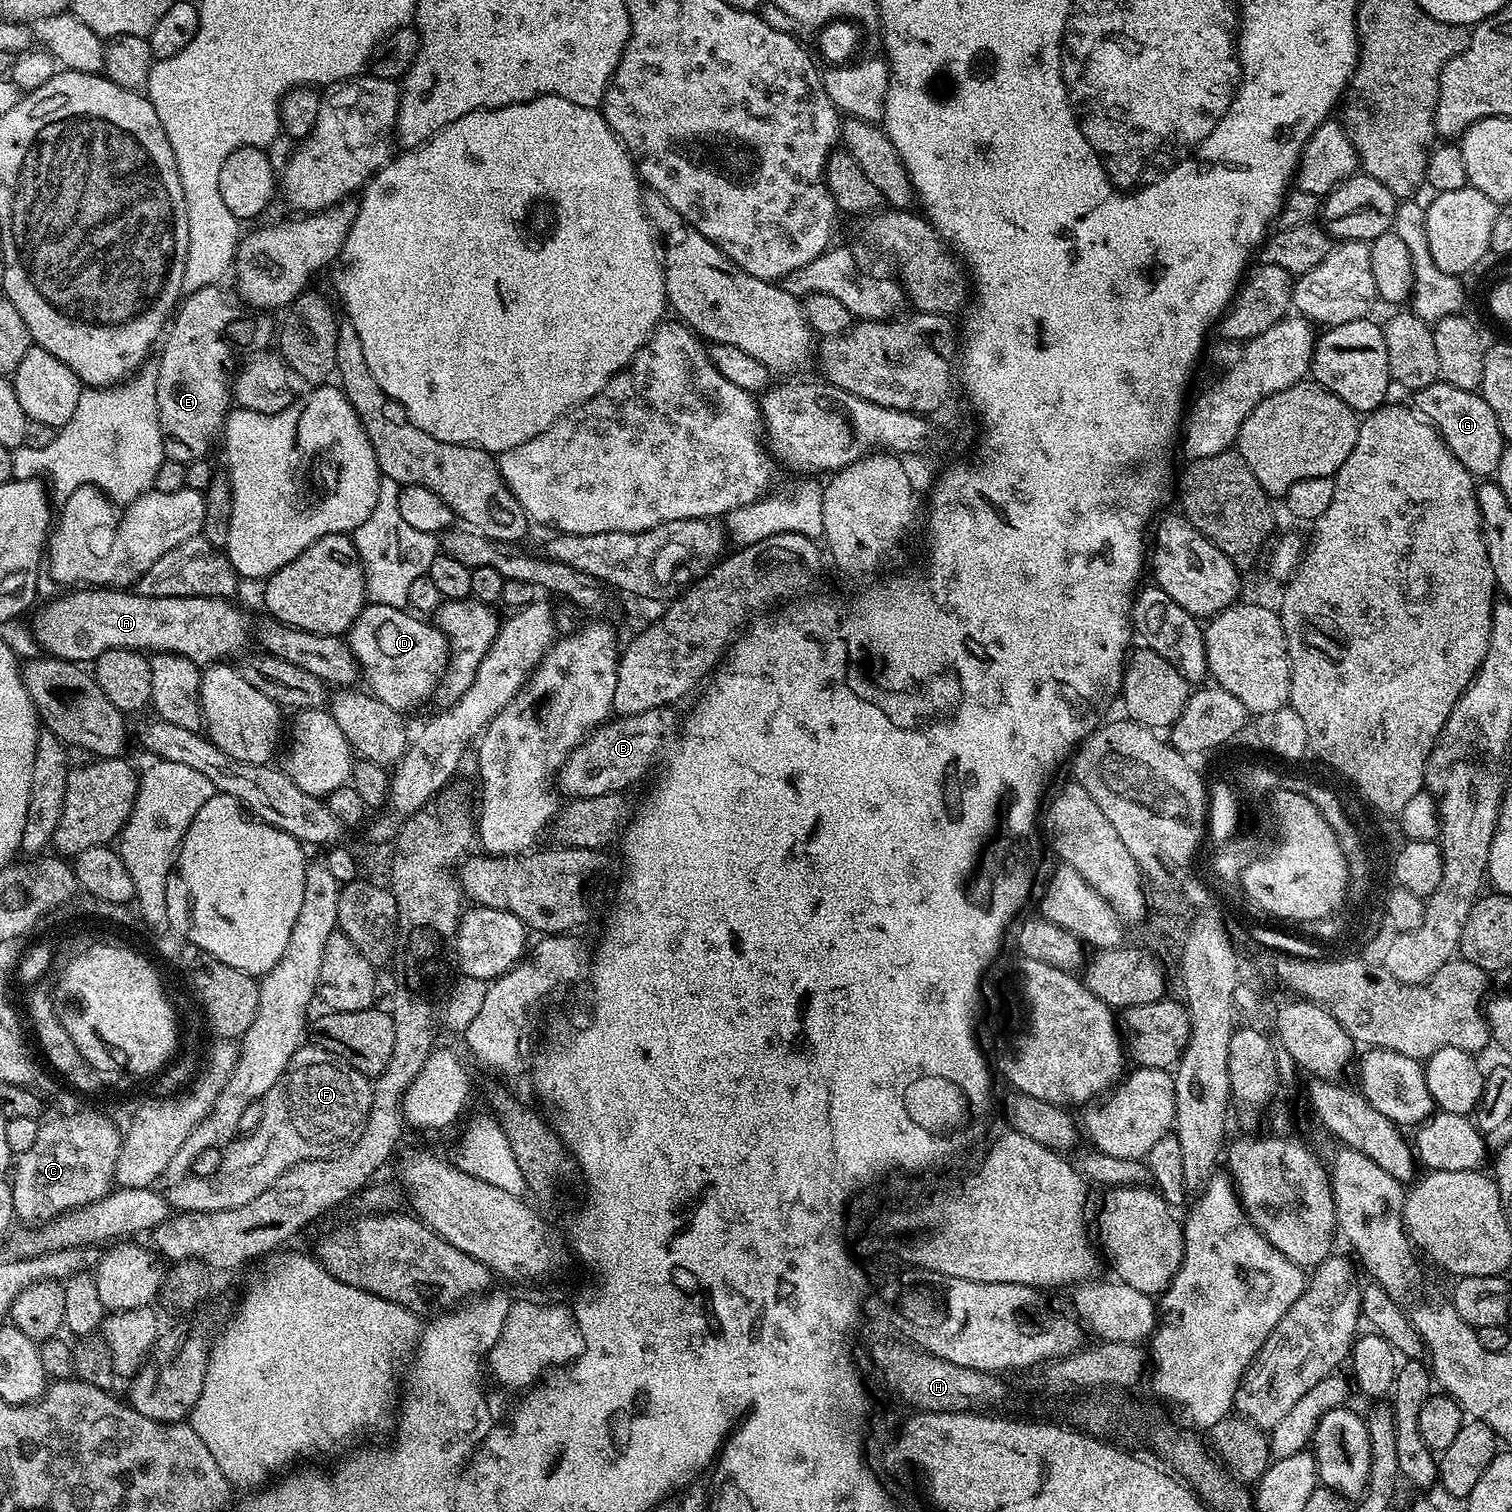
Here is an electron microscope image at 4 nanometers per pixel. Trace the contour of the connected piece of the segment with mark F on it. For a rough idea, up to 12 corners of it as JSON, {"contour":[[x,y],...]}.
{"contour":[[301,1045],[254,1131],[210,1176],[166,1192],[178,1212],[246,1205],[298,1162],[364,1132],[371,1079]]}

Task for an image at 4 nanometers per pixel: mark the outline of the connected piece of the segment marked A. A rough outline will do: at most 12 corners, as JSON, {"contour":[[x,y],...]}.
{"contour":[[84,586],[34,624],[49,657],[111,648],[207,666],[239,657],[248,620],[218,596]]}

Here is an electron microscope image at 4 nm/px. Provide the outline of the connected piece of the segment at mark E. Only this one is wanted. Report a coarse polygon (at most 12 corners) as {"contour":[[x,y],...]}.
{"contour":[[211,284],[187,293],[159,349],[164,454],[209,455],[230,411],[232,344],[274,320]]}

